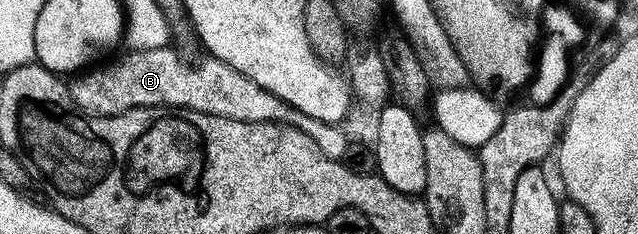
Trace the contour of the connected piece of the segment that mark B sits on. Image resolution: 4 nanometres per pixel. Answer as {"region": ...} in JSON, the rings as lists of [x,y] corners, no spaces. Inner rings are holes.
{"region":[[[173,48],[131,50],[126,53],[128,56],[112,64],[100,63],[76,75],[72,79],[76,80],[69,84],[72,105],[84,116],[116,116],[134,108],[169,108],[203,112],[206,116],[220,116],[245,124],[268,123],[264,116],[243,116],[243,87],[249,81],[240,72],[214,58],[191,66]]]}

